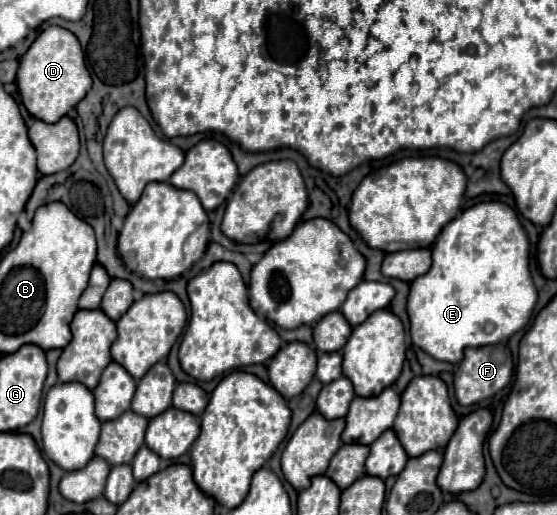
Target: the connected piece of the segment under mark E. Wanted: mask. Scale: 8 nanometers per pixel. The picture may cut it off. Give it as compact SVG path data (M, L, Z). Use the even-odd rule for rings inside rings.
M485 201L465 209L459 217L443 227L433 251L429 273L411 283L407 313L411 321L411 339L417 347L437 361L459 363L465 347L483 347L505 343L513 333L521 331L537 303L537 289L529 273L529 241L515 211L499 201Z

